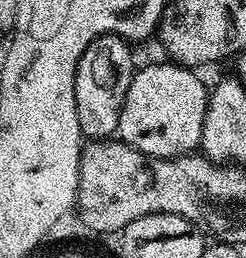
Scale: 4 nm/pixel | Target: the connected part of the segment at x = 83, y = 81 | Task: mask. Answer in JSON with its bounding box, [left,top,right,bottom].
[75,35,135,140]

